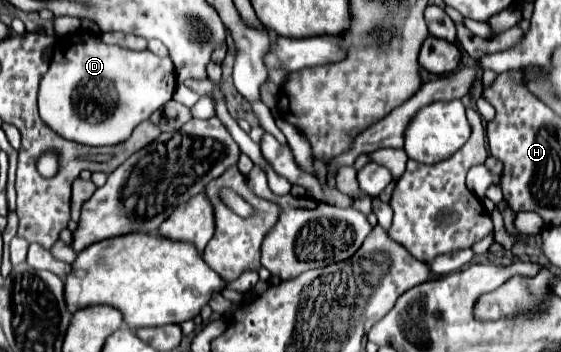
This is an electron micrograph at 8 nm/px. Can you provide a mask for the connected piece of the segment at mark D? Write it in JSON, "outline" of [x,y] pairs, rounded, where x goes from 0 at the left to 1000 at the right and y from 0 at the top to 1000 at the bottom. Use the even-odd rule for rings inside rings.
{"outline":[[[141,82],[105,105],[87,202],[70,247],[70,327],[109,389],[187,418],[223,401],[234,372],[294,298],[316,247],[308,173],[287,168],[269,145],[230,145],[212,128],[180,122],[169,94]]]}

